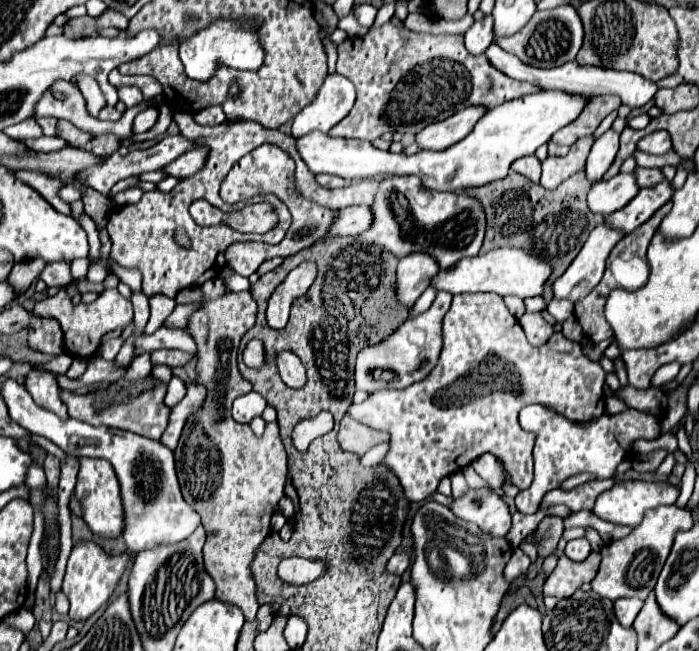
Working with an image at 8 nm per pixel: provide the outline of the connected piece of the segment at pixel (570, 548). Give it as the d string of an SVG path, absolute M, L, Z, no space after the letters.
M585 537L567 541L567 547L565 547L565 555L573 561L583 561L589 555L589 551L591 551L591 547L589 547L589 541Z

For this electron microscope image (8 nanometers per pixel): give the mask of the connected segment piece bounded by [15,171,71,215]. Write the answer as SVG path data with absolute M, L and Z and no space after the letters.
M15 171L15 179L27 183L29 187L33 187L37 193L41 193L57 211L65 213L65 215L71 215L71 209L69 209L69 203L61 201L57 191L59 187L63 185L59 179L53 179L53 177L47 177L43 173L37 173L37 171Z

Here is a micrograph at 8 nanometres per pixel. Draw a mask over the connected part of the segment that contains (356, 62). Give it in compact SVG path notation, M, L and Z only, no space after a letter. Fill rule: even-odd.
M391 23L369 29L365 37L345 39L339 45L337 71L353 81L357 101L351 113L329 135L365 141L397 129L399 133L417 133L425 125L447 119L465 107L483 105L493 109L509 99L543 91L541 87L499 73L485 55L469 55L461 35L415 33L397 29ZM489 71L495 71L495 89Z

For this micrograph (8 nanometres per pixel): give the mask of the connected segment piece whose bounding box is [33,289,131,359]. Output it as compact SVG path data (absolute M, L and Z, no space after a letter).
M105 289L93 303L79 303L73 305L67 291L59 291L55 297L47 297L39 301L33 309L41 317L53 317L61 323L61 329L65 333L65 349L75 355L75 357L85 357L89 359L97 347L99 339L117 327L127 327L131 323L131 301L121 297L117 289Z

